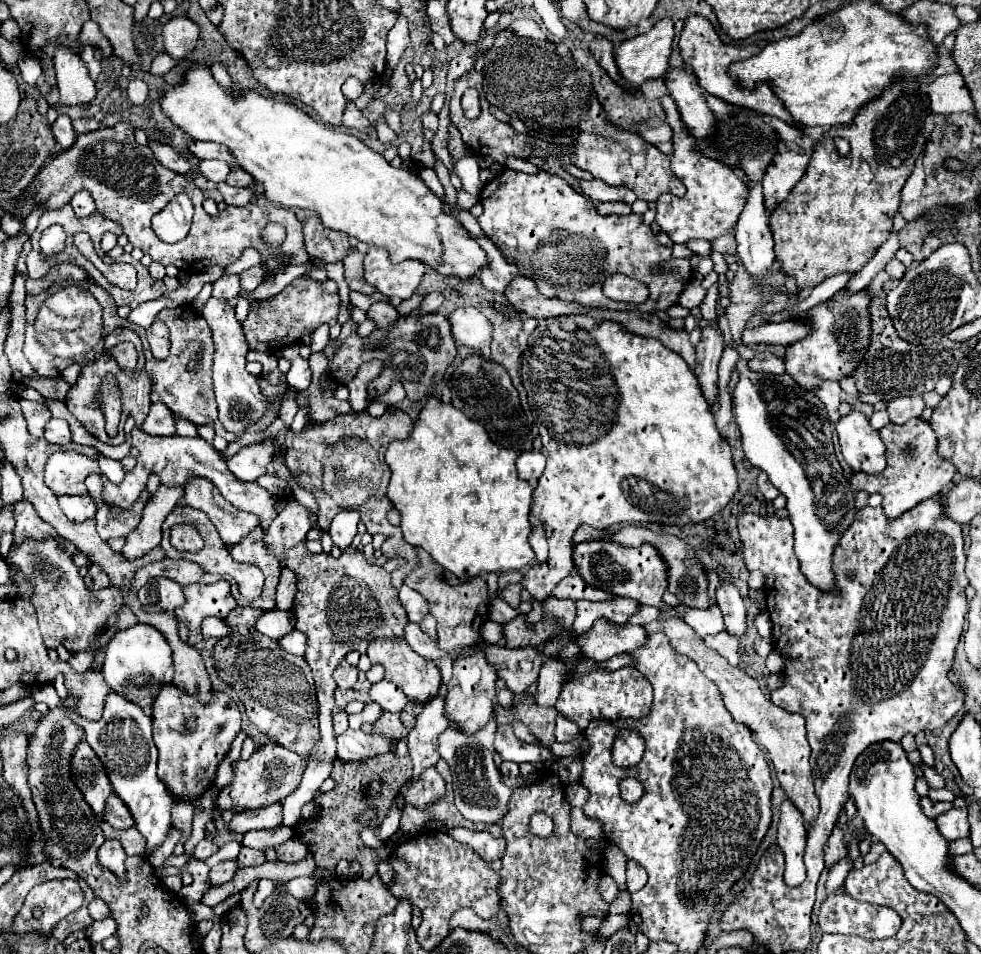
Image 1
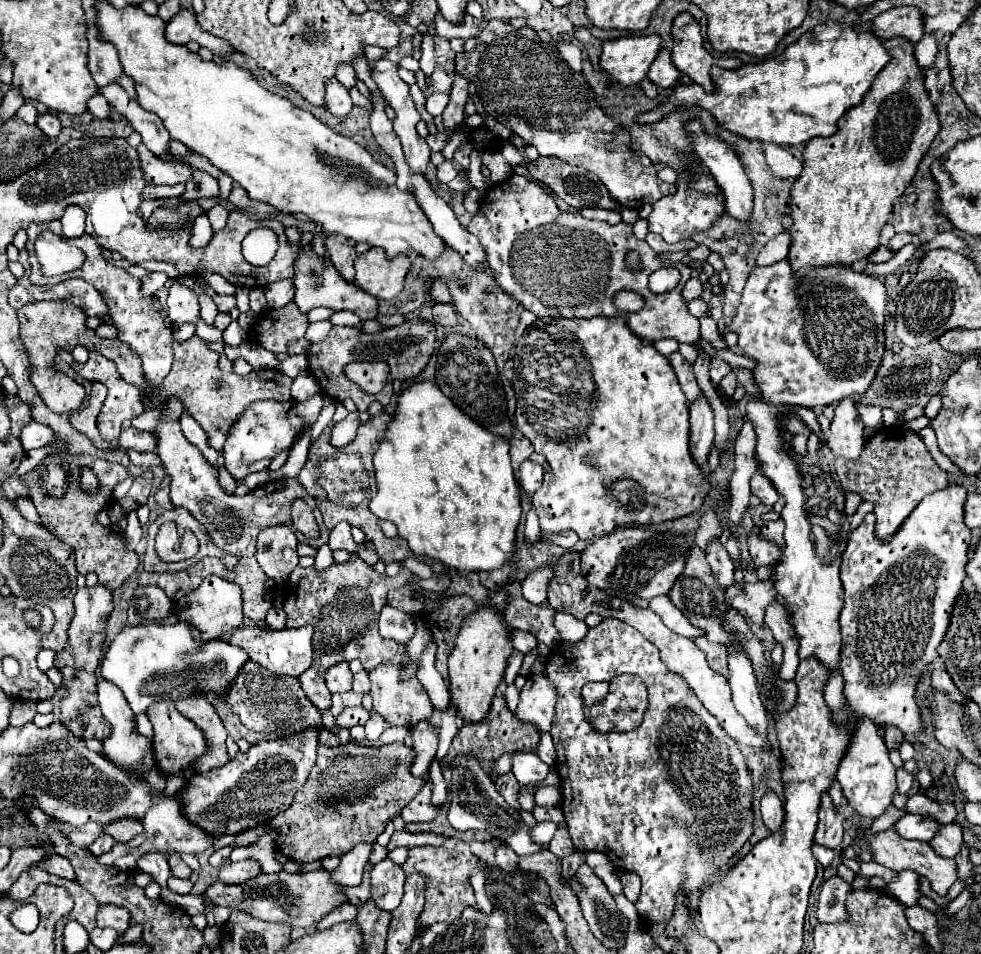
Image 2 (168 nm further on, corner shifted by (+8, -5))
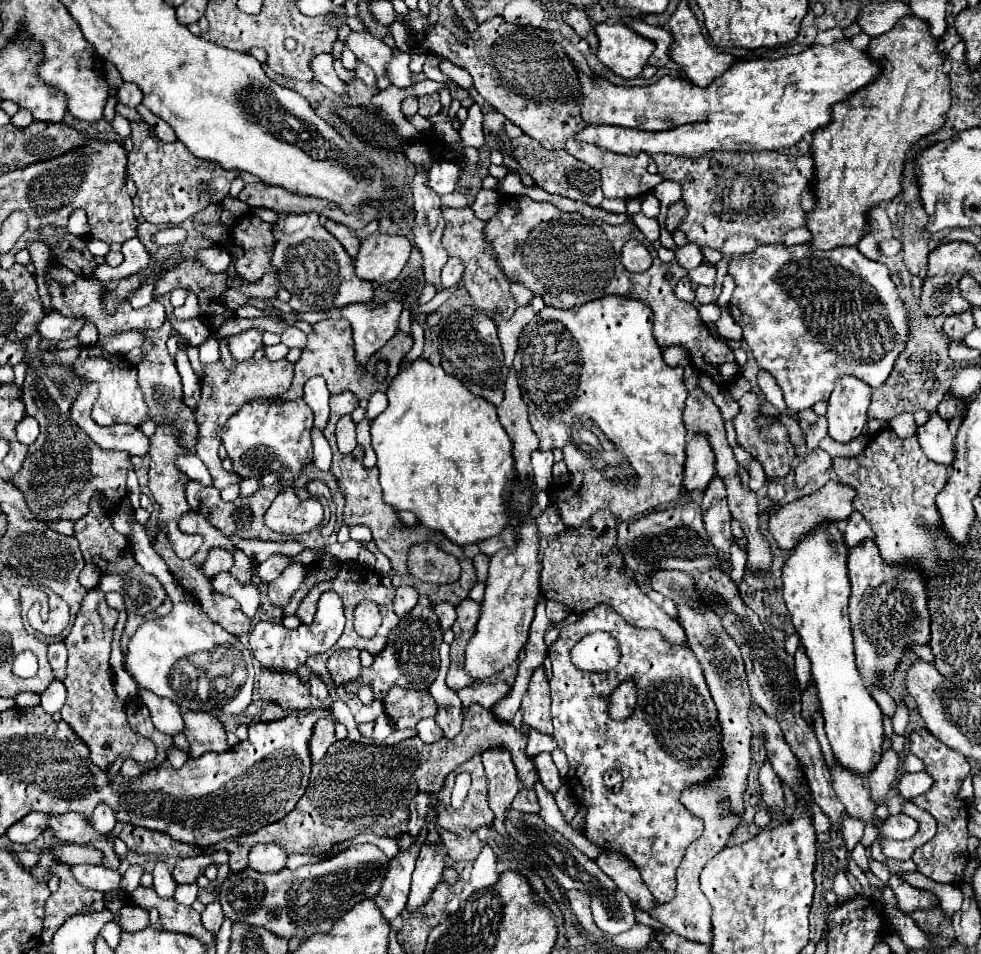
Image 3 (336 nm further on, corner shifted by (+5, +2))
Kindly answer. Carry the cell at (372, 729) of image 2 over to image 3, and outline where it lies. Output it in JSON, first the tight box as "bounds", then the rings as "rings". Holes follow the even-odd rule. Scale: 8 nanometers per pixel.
{"bounds":[373,714,393,742],"rings":[[[387,714],[377,716],[377,720],[375,720],[375,732],[373,732],[373,740],[375,740],[375,742],[385,740],[385,738],[391,734],[391,730],[393,730],[393,722],[389,722],[389,716],[387,716]]]}

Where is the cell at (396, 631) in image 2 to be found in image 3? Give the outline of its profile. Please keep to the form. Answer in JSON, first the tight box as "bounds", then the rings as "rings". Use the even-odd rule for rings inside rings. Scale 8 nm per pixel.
{"bounds":[393,586,417,618],"rings":[[[401,586],[393,600],[393,612],[399,618],[403,618],[403,614],[409,614],[409,610],[413,610],[415,604],[417,604],[417,590],[409,586]]]}

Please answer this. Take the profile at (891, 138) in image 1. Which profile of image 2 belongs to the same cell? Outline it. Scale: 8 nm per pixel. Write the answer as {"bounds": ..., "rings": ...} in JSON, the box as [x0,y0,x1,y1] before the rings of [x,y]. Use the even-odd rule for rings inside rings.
{"bounds":[788,37,940,271],"rings":[[[890,37],[884,41],[884,47],[892,59],[878,73],[874,85],[862,99],[862,105],[844,113],[838,121],[838,133],[832,137],[814,137],[806,143],[804,169],[792,185],[790,205],[794,225],[788,229],[792,235],[788,261],[794,271],[806,265],[852,265],[858,259],[866,259],[878,247],[878,235],[892,213],[894,201],[910,185],[918,163],[940,131],[938,111],[924,87],[924,71],[914,57],[914,45],[904,37]]]}

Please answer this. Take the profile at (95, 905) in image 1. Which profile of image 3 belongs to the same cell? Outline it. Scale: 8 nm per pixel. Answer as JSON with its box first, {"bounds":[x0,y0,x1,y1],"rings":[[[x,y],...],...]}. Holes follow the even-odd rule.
{"bounds":[115,904,149,932],"rings":[[[125,904],[119,910],[119,916],[115,918],[115,922],[121,926],[123,932],[137,932],[149,926],[149,912],[131,904]]]}

